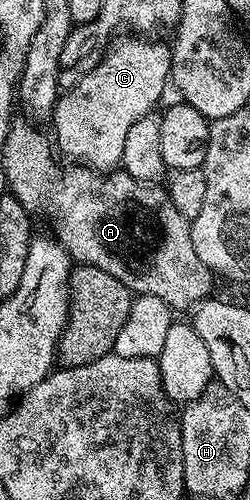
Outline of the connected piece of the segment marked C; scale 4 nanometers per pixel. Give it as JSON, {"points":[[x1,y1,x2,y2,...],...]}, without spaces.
{"points":[[125,35,117,40,106,48,105,55,95,67,95,71,83,75,83,79,79,79,75,87,64,90,58,96,57,105,51,114,56,152,62,158,65,156,69,157,65,159,76,159,98,171,113,171,120,166,123,143,127,139,127,130,131,123,158,108,157,100,164,95,165,85,167,89,171,81,173,50,166,42,164,45,161,41,153,41,157,39,146,39,141,35]]}

